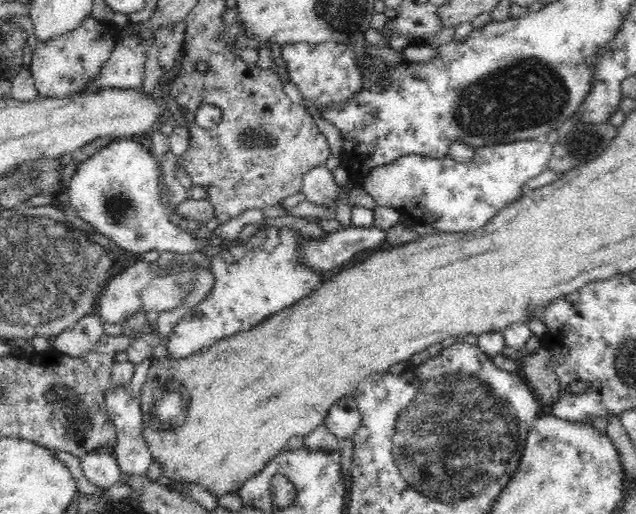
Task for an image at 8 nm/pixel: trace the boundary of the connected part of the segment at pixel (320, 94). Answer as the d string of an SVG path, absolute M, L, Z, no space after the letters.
M327 41L319 44L293 43L281 45L289 79L312 104L321 109L339 105L355 97L362 86L362 69L353 46L347 43Z

